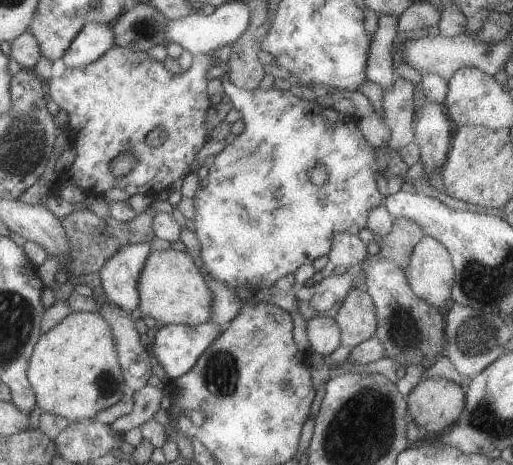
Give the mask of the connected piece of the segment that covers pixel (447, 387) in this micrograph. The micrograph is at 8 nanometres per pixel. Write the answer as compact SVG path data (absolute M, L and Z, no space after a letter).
M424 377L406 398L409 418L431 436L447 431L465 410L462 385L446 378Z

